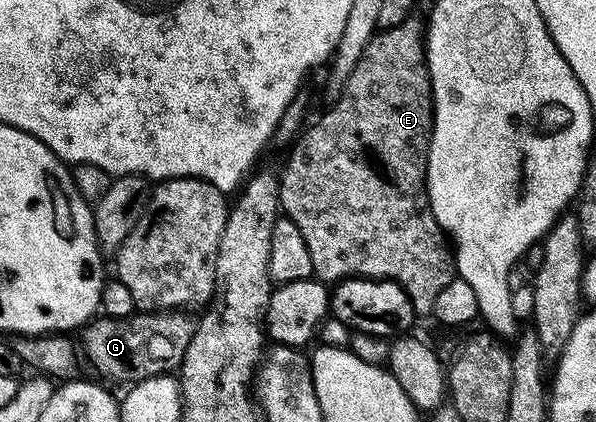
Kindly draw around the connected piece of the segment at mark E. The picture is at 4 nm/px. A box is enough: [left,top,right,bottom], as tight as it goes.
[279,18,455,313]

